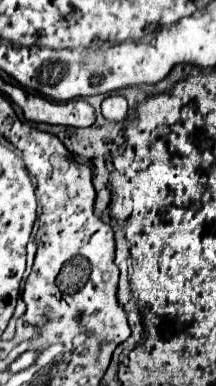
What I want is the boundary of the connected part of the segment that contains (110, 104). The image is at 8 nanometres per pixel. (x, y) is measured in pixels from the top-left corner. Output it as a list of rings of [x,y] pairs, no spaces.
[[[107,96],[101,102],[101,112],[103,112],[103,116],[107,120],[113,120],[113,122],[125,120],[125,116],[127,116],[127,100],[123,96]]]

